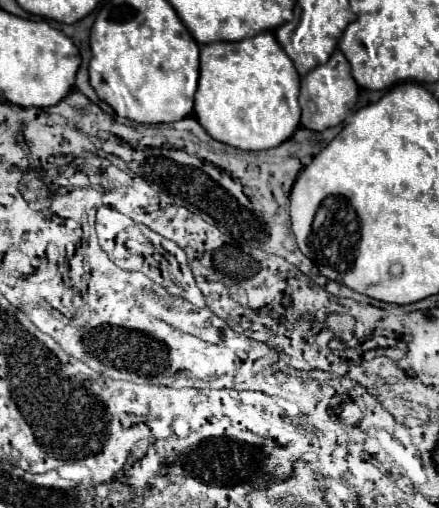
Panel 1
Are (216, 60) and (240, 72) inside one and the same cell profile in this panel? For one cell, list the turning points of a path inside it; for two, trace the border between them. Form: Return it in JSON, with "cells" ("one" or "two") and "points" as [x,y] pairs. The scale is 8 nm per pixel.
{"cells":"one","points":[[227,69]]}

